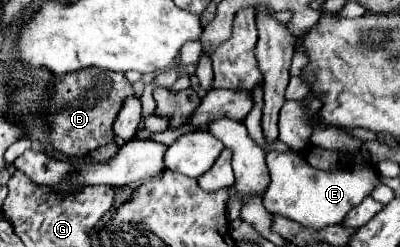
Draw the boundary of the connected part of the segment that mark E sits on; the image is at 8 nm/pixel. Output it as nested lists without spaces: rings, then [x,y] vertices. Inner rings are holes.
[[[269,152],[267,166],[271,172],[271,184],[263,194],[263,204],[271,214],[279,214],[289,220],[297,220],[307,228],[325,228],[343,222],[345,214],[363,202],[371,190],[379,184],[375,168],[359,168],[355,172],[315,170],[305,162],[299,152]]]

